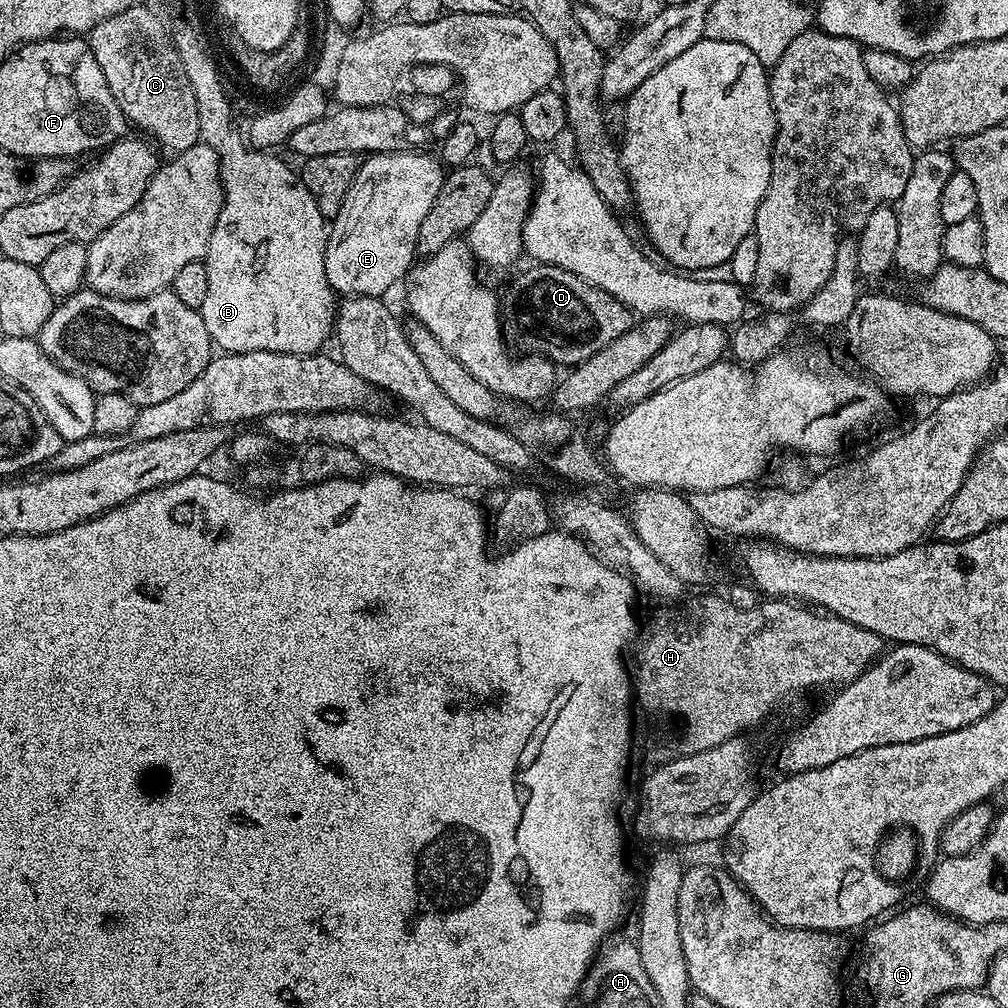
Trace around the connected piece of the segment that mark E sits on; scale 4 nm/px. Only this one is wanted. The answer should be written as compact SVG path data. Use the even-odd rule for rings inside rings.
M428 150L410 152L378 152L369 155L361 163L356 172L354 182L350 182L350 190L346 190L346 198L336 216L331 217L328 228L328 245L326 246L326 278L330 282L333 293L341 297L375 296L383 297L387 288L407 277L416 255L416 239L418 229L426 214L430 214L430 206L434 206L434 198L438 198L438 190L442 190L446 168L437 157L432 157Z

